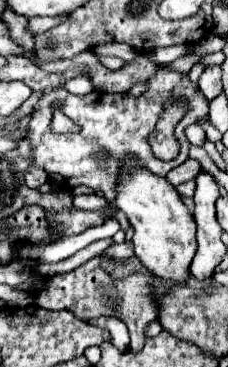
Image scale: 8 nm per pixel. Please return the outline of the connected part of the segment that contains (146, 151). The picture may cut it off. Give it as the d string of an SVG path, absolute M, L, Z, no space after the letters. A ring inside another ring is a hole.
M160 66L158 72L148 80L148 90L142 92L140 96L132 96L130 92L112 94L112 92L102 92L102 90L92 90L90 94L76 96L76 94L70 94L66 88L54 88L52 92L44 92L44 96L38 100L32 112L32 120L28 124L30 142L34 146L32 166L42 166L50 174L50 182L66 190L72 190L76 186L88 186L92 190L102 190L106 200L114 202L116 186L120 184L118 178L122 178L134 164L150 170L156 176L166 176L172 168L186 162L190 142L184 130L190 124L200 124L206 118L208 118L208 100L190 82L188 74L180 74L172 70L170 66ZM166 98L190 98L190 102L194 102L194 106L190 106L190 114L178 126L178 140L182 144L182 150L178 158L174 158L174 162L162 162L154 158L154 154L150 154L150 146L146 140L150 130L154 130L154 122L158 122L158 114L162 112L162 102L166 102ZM56 100L64 102L62 112L80 128L78 132L64 132L64 134L52 132L52 126L50 126L52 106L50 104ZM98 152L108 154L106 166L98 164L98 156L96 156Z

